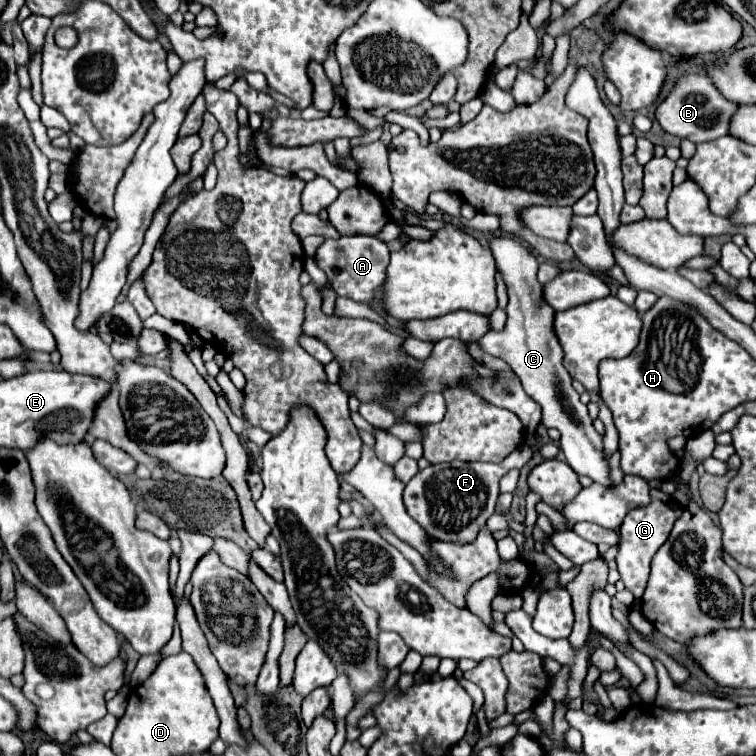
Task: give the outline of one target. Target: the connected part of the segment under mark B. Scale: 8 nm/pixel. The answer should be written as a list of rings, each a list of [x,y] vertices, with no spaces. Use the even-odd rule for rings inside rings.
[[[688,74],[688,76],[680,76],[674,84],[674,88],[670,90],[670,94],[658,104],[656,108],[656,120],[660,122],[660,126],[678,136],[678,138],[690,138],[692,142],[708,142],[708,140],[716,140],[724,134],[728,134],[728,122],[732,118],[732,114],[736,112],[736,104],[728,102],[710,82],[710,78],[706,78],[704,74]]]

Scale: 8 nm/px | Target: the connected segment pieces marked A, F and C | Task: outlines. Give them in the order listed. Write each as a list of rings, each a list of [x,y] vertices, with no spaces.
[[[340,236],[336,240],[328,238],[316,250],[316,264],[326,272],[328,284],[336,290],[338,296],[352,298],[356,302],[368,302],[376,296],[378,288],[384,282],[384,270],[388,266],[388,246],[372,236]]]
[[[530,446],[516,448],[504,462],[462,462],[452,460],[444,464],[430,464],[426,470],[420,470],[404,488],[404,506],[408,514],[420,522],[420,526],[432,538],[470,542],[476,538],[476,530],[486,524],[494,514],[494,506],[500,494],[498,480],[510,468],[522,468],[532,458]]]
[[[494,238],[490,240],[492,254],[496,258],[496,268],[508,286],[508,320],[504,330],[486,332],[478,344],[484,352],[506,360],[514,374],[520,378],[522,388],[542,406],[542,424],[546,428],[560,430],[560,448],[566,454],[566,462],[576,474],[586,474],[594,482],[612,486],[608,480],[608,458],[602,454],[602,436],[594,430],[592,418],[586,406],[580,402],[578,392],[572,388],[572,378],[564,372],[562,350],[552,334],[552,314],[554,310],[542,302],[542,284],[536,280],[538,262],[536,256],[514,238]]]

